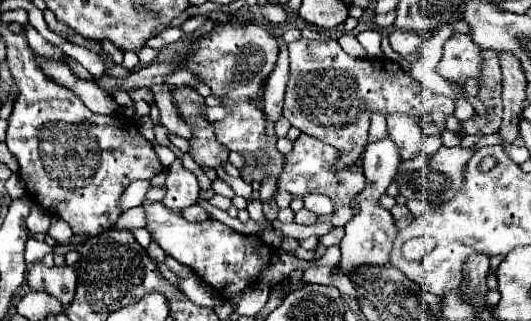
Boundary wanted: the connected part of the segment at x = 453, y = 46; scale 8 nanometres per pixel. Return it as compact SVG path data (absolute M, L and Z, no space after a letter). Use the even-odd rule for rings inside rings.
M453 34L443 46L443 58L437 64L437 72L447 80L461 82L465 90L475 96L477 82L473 78L479 76L479 52L481 48L473 44L469 34Z

